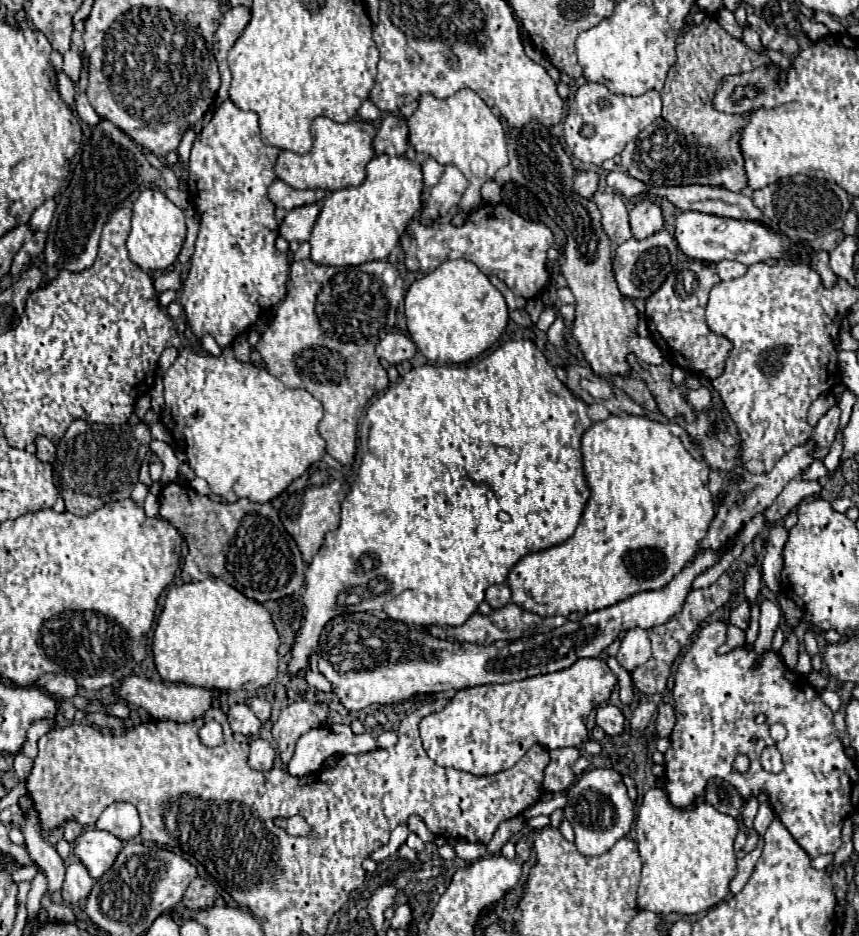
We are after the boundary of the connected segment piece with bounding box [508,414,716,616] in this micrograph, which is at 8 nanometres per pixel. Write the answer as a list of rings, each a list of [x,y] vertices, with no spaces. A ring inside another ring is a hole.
[[[610,416],[590,426],[582,436],[584,474],[590,498],[576,532],[562,544],[524,556],[508,574],[512,602],[538,616],[568,616],[572,612],[596,612],[632,594],[666,586],[698,550],[716,514],[714,496],[708,490],[708,464],[692,454],[688,434],[674,422],[652,422],[642,416]]]

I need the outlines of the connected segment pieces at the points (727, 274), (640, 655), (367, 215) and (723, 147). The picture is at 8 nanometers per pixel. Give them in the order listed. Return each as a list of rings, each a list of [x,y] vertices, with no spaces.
[[[722,260],[716,264],[716,270],[718,270],[718,276],[722,280],[734,280],[734,278],[740,278],[746,274],[746,266],[740,264],[740,262],[730,262],[730,260]]]
[[[632,628],[624,634],[622,638],[622,646],[616,654],[616,660],[618,664],[632,672],[634,668],[642,666],[648,658],[650,658],[650,640],[648,640],[648,630],[642,630],[642,628]]]
[[[386,154],[374,156],[366,166],[366,180],[358,188],[336,190],[324,200],[310,238],[312,244],[310,258],[318,264],[328,264],[328,266],[360,266],[364,262],[388,258],[388,254],[400,244],[400,236],[406,230],[408,222],[422,208],[422,190],[424,190],[424,182],[418,162],[402,156],[398,158],[396,156],[390,158]]]
[[[706,16],[700,24],[694,24],[680,32],[676,40],[676,62],[668,72],[666,84],[662,88],[662,116],[654,120],[648,128],[644,128],[638,138],[634,138],[622,150],[622,168],[642,180],[648,186],[684,186],[684,184],[712,184],[724,186],[732,192],[742,192],[746,188],[746,174],[744,174],[744,158],[738,144],[738,130],[746,124],[744,116],[724,114],[712,108],[712,98],[720,80],[728,74],[750,72],[762,64],[768,64],[770,58],[750,50],[742,40],[730,38],[714,16]]]

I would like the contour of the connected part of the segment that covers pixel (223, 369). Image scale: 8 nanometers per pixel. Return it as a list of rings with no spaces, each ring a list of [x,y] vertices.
[[[184,346],[164,374],[164,400],[162,422],[166,426],[172,422],[172,430],[182,436],[190,468],[228,504],[240,498],[258,504],[270,502],[302,476],[310,464],[318,462],[326,448],[326,442],[318,434],[322,404],[306,390],[290,390],[282,386],[282,382],[262,366],[236,360],[232,346],[222,348],[220,356],[200,356],[192,346]]]

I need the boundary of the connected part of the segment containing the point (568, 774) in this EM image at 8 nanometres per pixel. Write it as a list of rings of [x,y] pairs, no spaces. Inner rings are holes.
[[[558,748],[550,750],[550,764],[544,774],[544,790],[546,792],[564,792],[576,782],[576,774],[572,772],[572,762],[580,758],[578,748]]]

